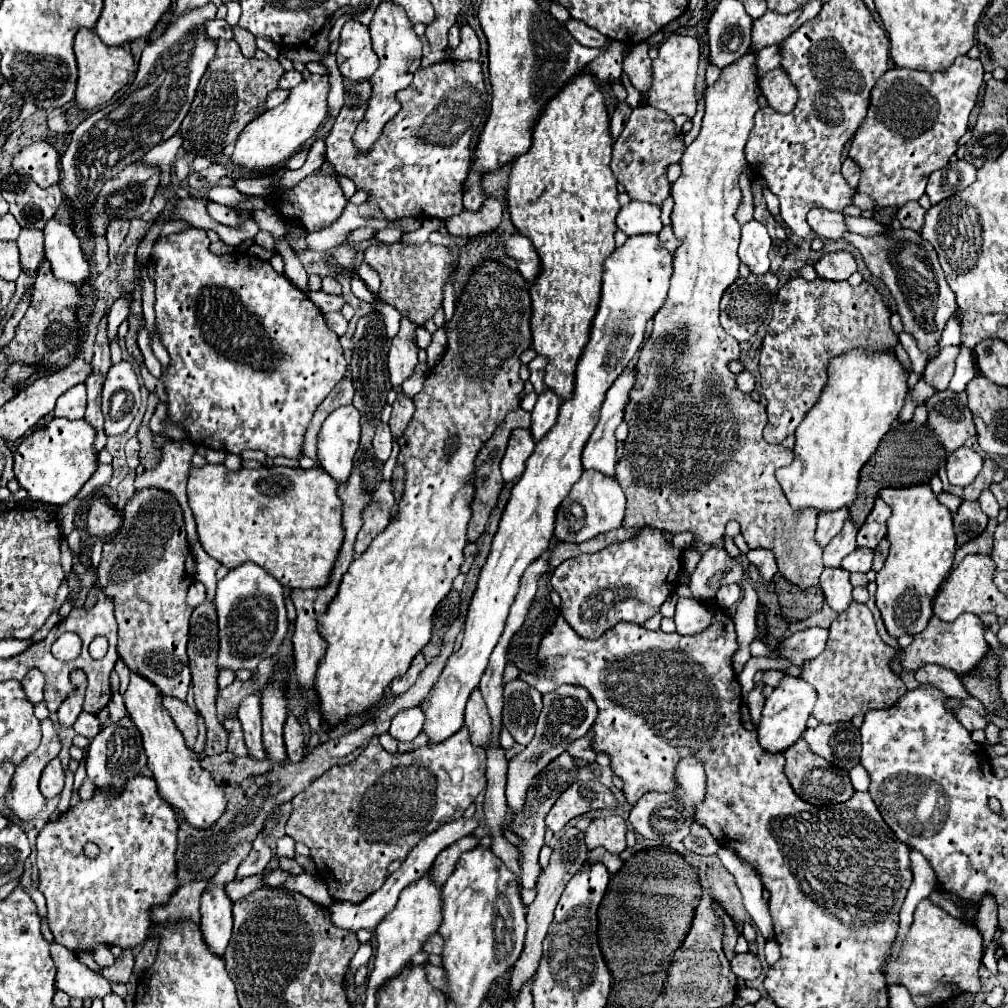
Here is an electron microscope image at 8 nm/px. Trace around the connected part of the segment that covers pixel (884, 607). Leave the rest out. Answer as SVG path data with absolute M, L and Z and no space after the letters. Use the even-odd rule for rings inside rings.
M916 484L906 488L882 488L880 498L892 508L892 516L888 518L888 534L886 534L890 542L890 552L888 552L884 568L876 574L876 584L878 584L876 606L882 612L882 620L892 636L896 638L902 634L914 636L926 628L932 616L932 600L936 596L936 590L952 568L952 560L956 554L952 512L944 504L938 502L930 484Z

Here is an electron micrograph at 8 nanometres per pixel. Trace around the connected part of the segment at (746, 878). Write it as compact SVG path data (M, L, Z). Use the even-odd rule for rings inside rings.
M722 846L718 850L718 858L730 870L730 874L736 878L736 884L744 896L744 906L746 906L748 914L752 916L754 924L758 926L758 930L764 934L766 940L772 940L774 928L772 928L768 904L764 904L764 900L762 900L764 886L760 882L760 872L750 862L742 860L732 848L726 848L726 846Z

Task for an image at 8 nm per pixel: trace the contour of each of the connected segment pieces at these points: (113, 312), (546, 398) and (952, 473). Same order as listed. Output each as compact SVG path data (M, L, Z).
M124 294L124 296L120 296L114 304L112 304L112 308L110 308L110 314L108 314L108 338L112 340L114 336L116 336L116 332L118 332L118 326L128 318L128 312L130 312L130 302L132 300L132 296L130 294Z
M544 390L532 410L532 436L534 442L538 442L554 424L558 418L558 410L560 410L560 398L556 396L554 390Z
M968 446L956 448L946 458L946 474L948 474L950 484L968 486L982 470L982 464L984 464L984 458L976 450Z

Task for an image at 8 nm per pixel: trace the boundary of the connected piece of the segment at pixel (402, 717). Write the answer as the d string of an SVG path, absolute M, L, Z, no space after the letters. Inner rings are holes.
M420 706L406 708L406 710L400 710L392 718L390 734L396 740L400 740L400 742L408 742L408 740L412 740L414 736L418 736L422 732L422 726L424 726L424 712L422 712L422 708Z

